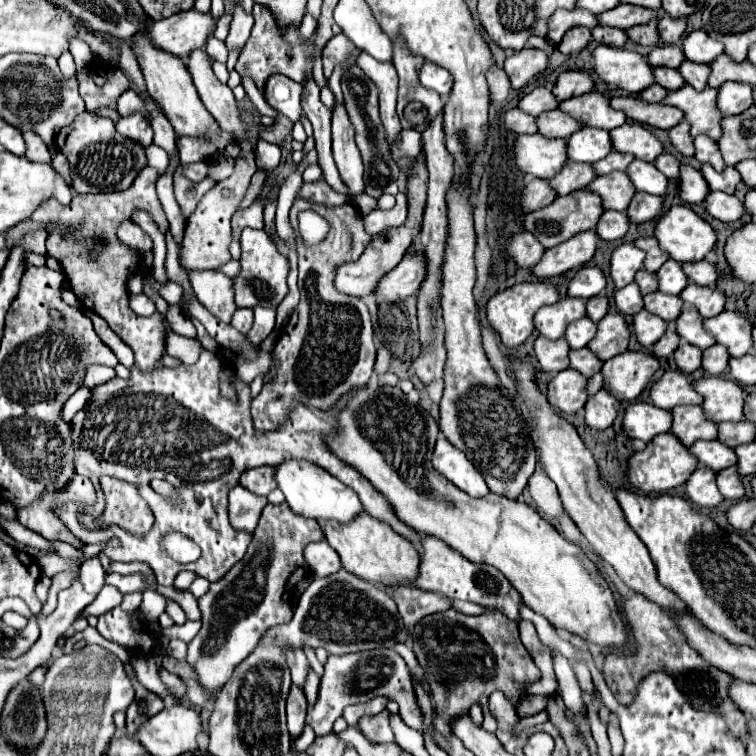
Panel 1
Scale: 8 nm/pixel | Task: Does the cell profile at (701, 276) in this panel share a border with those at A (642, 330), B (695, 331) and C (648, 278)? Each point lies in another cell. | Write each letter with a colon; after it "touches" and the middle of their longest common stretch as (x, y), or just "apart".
A: apart
B: apart
C: apart

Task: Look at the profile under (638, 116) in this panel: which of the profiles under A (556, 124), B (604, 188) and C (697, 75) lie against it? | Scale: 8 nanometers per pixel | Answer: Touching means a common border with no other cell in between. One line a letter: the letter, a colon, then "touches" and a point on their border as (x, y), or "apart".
A: apart
B: apart
C: apart

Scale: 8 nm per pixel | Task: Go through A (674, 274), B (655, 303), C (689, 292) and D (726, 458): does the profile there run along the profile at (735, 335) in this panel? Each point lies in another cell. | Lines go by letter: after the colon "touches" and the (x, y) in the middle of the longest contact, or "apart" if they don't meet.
A: apart
B: apart
C: touches (714, 315)
D: apart

